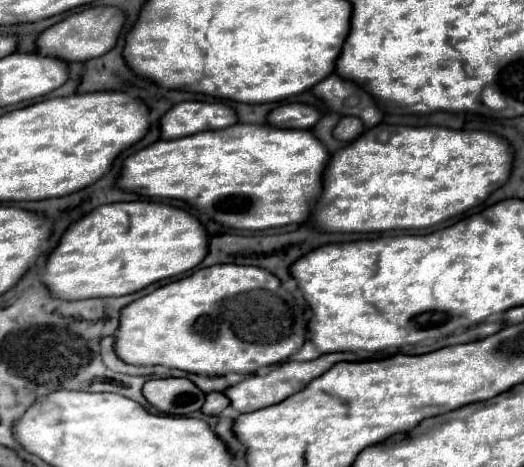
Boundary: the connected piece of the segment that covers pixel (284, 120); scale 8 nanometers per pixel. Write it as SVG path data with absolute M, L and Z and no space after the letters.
M283 104L267 114L271 126L291 126L291 130L311 128L321 118L321 112L307 104Z

